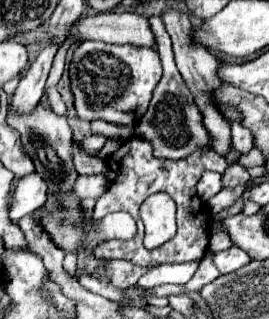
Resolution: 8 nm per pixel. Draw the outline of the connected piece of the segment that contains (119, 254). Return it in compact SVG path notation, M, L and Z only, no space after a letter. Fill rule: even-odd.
M132 136L120 144L116 152L110 154L108 166L114 170L116 180L110 182L110 188L106 190L104 196L98 198L96 202L96 222L100 222L108 212L130 212L136 220L137 231L135 236L130 240L104 240L94 248L96 258L104 260L128 260L136 266L154 266L154 264L172 264L172 262L192 262L204 256L208 248L208 232L210 232L210 214L202 212L204 204L196 196L196 182L206 171L215 171L223 174L228 163L226 158L220 156L215 151L208 148L198 148L194 154L182 160L162 160L154 162L152 148L144 138ZM156 192L168 192L172 200L178 204L178 232L172 240L168 240L164 246L156 250L142 250L144 225L141 219L138 219L138 210L140 204Z

